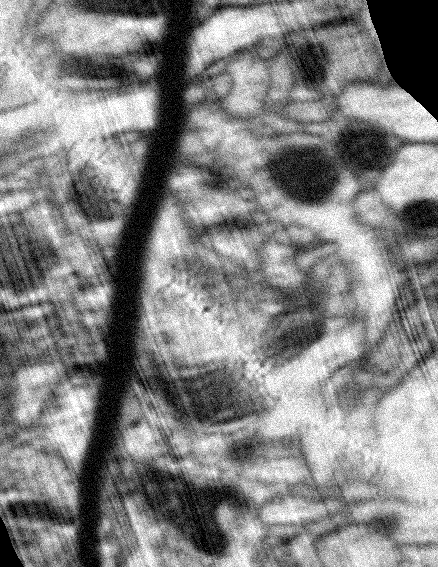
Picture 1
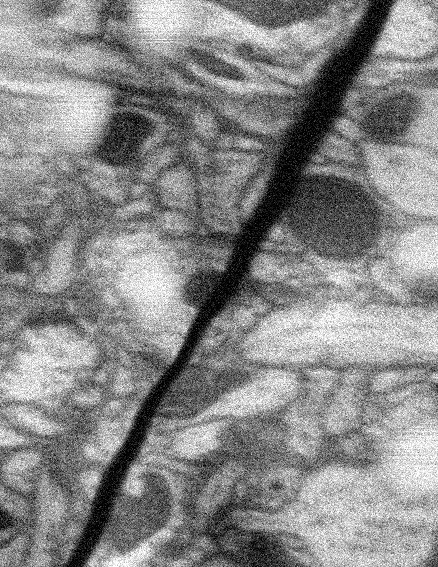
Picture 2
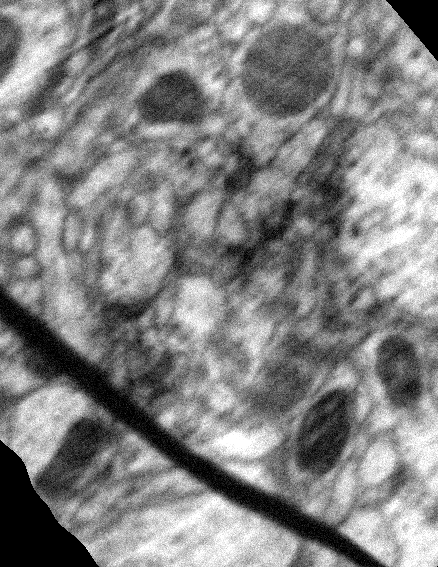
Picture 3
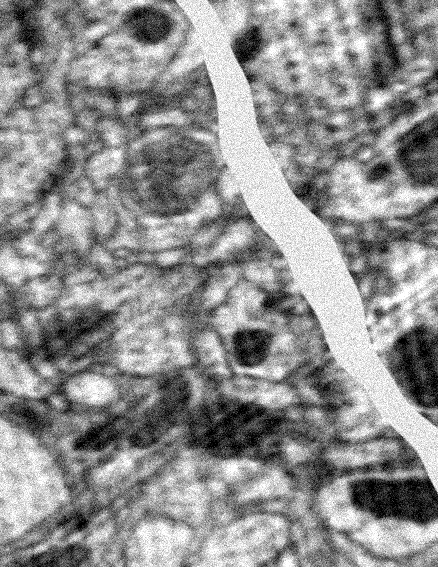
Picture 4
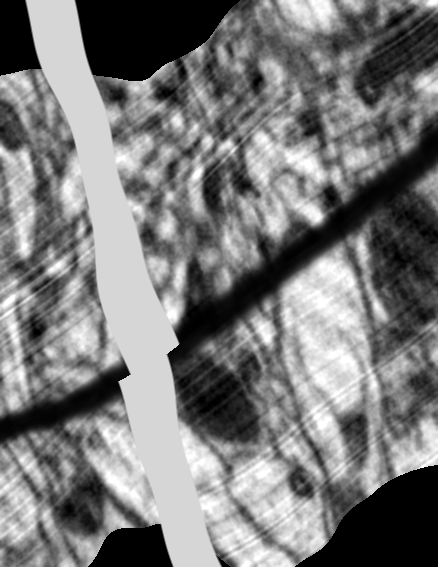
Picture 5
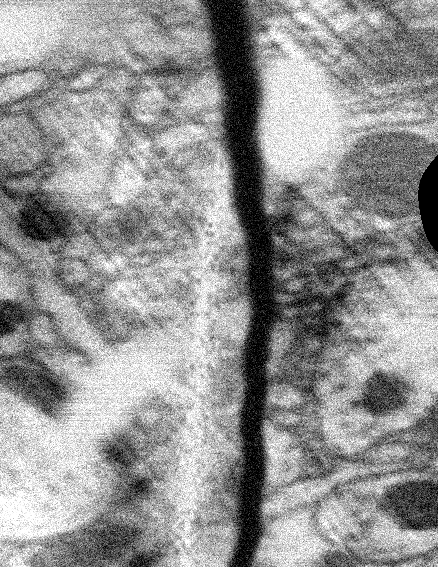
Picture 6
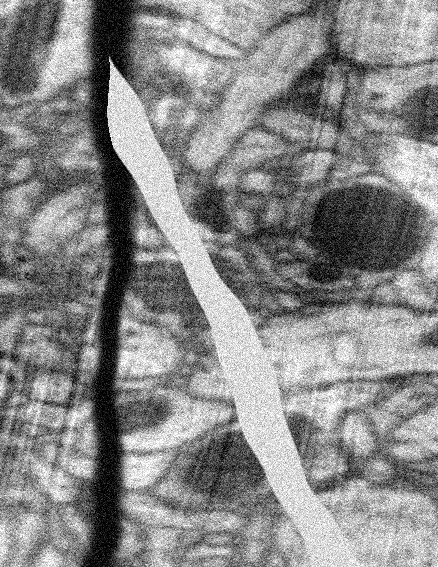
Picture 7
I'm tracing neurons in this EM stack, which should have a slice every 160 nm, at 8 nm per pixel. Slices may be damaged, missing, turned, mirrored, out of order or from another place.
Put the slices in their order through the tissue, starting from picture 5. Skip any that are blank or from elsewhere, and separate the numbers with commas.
5, 7, 2, 1, 3, 6, 4

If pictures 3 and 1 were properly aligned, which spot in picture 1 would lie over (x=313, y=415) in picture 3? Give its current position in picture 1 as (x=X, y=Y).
(x=243, y=436)

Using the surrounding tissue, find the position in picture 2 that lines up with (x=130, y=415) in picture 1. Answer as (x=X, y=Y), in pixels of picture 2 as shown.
(x=134, y=392)

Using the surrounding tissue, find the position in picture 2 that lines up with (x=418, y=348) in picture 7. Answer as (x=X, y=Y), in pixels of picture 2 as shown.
(x=417, y=343)

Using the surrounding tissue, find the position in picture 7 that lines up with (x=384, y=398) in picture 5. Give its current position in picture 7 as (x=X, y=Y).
(x=379, y=385)

